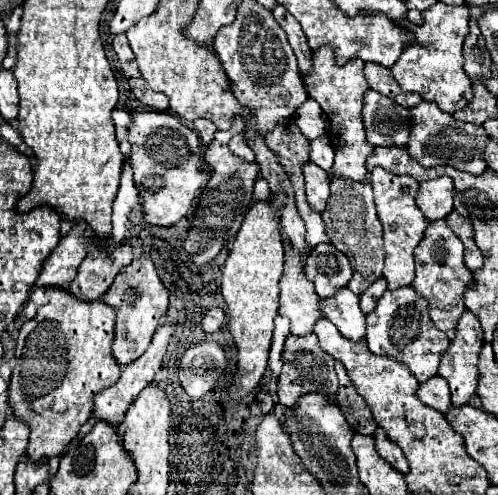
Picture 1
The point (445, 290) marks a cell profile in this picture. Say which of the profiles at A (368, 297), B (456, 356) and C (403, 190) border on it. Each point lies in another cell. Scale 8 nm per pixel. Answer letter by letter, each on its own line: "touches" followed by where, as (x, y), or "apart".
A: apart
B: touches (458, 321)
C: touches (414, 252)

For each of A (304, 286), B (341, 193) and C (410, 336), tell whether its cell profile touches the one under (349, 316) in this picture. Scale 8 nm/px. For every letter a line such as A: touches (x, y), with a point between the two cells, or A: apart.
A: touches (319, 308)
B: touches (351, 290)
C: touches (365, 326)

